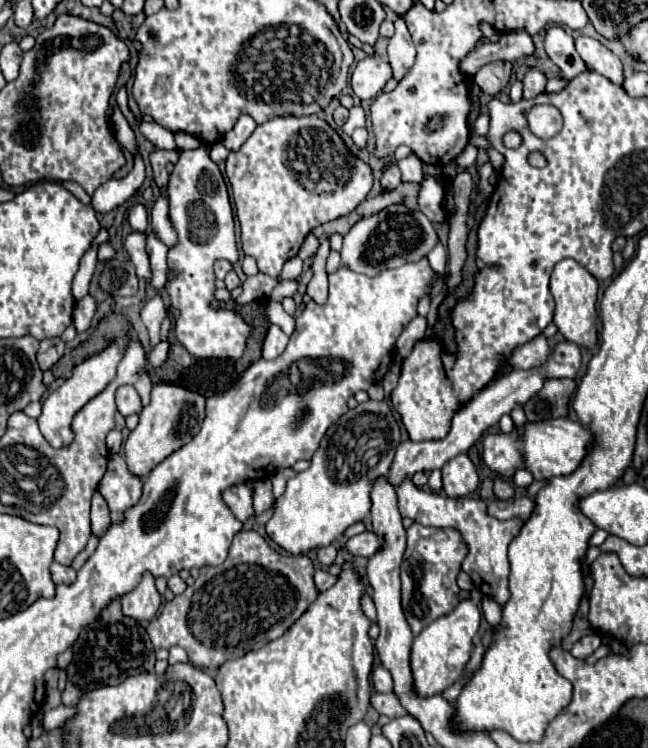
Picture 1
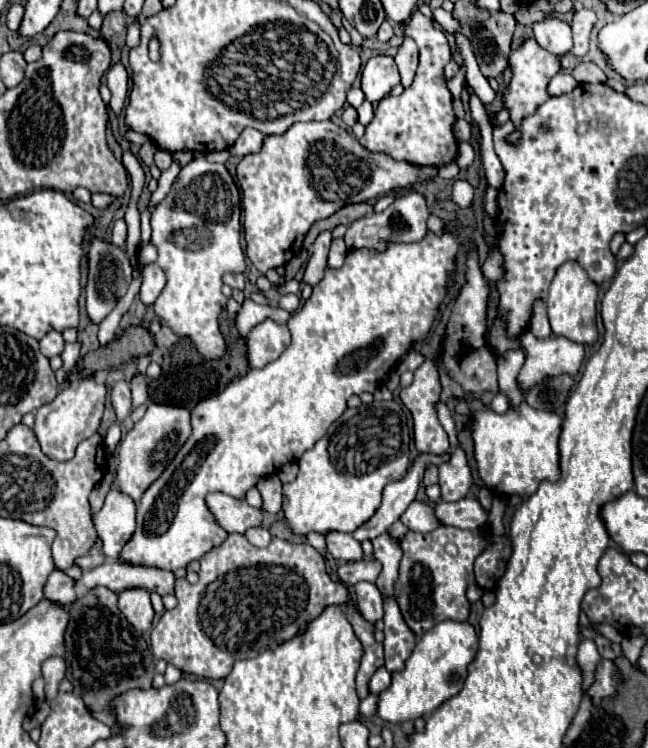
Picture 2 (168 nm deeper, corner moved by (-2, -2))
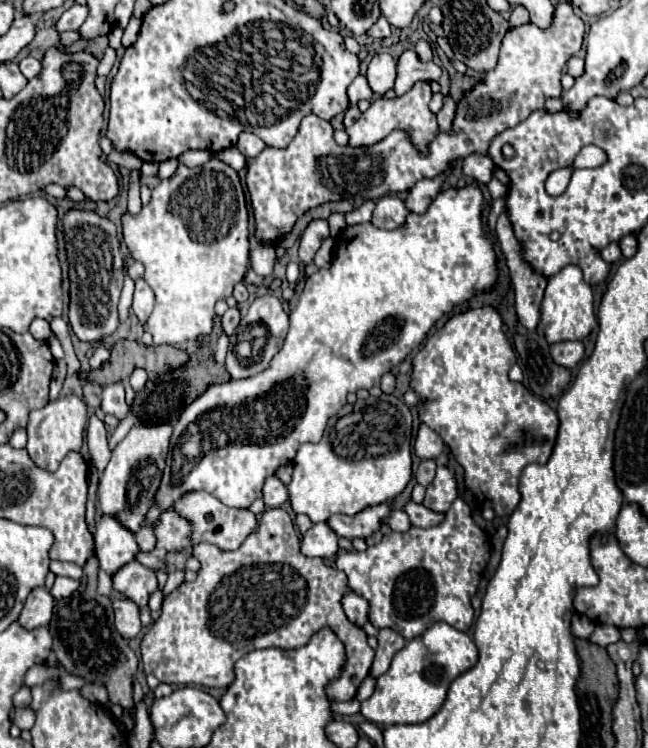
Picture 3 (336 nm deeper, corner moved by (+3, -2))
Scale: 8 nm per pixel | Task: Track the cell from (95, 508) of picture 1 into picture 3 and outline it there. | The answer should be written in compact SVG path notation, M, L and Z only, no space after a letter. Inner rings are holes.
M50 561L50 571L52 571L54 575L72 577L72 579L80 579L80 577L82 577L82 567L74 565L74 563L58 563L58 561Z

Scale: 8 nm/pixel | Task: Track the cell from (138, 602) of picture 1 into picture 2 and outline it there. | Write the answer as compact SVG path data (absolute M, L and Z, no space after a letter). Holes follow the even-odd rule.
M133 587L133 589L121 591L119 593L119 609L137 631L151 629L155 611L151 607L149 591L143 591L143 587Z

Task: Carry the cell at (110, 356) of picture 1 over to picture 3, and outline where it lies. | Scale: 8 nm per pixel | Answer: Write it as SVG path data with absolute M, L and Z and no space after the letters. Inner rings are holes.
M76 395L60 397L54 403L48 403L46 407L32 411L28 427L26 427L26 433L28 433L26 451L30 459L46 471L56 471L60 461L66 457L66 453L80 451L84 429L86 429L86 417L88 417L86 403Z

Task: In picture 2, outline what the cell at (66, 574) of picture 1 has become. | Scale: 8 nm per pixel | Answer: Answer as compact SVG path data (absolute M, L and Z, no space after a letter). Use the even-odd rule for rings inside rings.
M55 569L45 585L45 597L49 597L51 601L59 601L63 605L69 605L77 599L75 595L75 579L69 577L65 571Z

